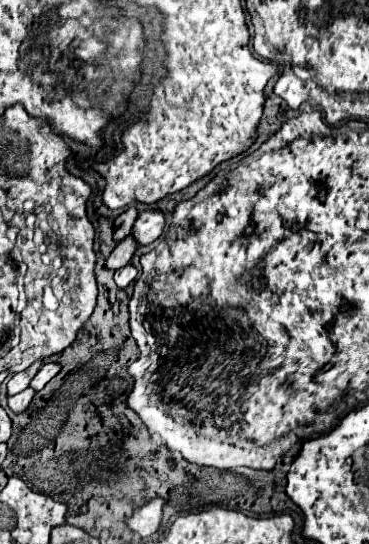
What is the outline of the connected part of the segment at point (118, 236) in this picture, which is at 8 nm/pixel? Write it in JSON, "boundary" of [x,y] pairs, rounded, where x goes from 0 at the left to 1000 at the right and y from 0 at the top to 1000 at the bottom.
{"boundary":[[[344,382],[328,397],[312,401],[312,408],[306,408],[306,441],[312,445],[328,445],[333,438],[344,438],[355,430],[366,401],[371,401],[371,386],[366,382]]]}

